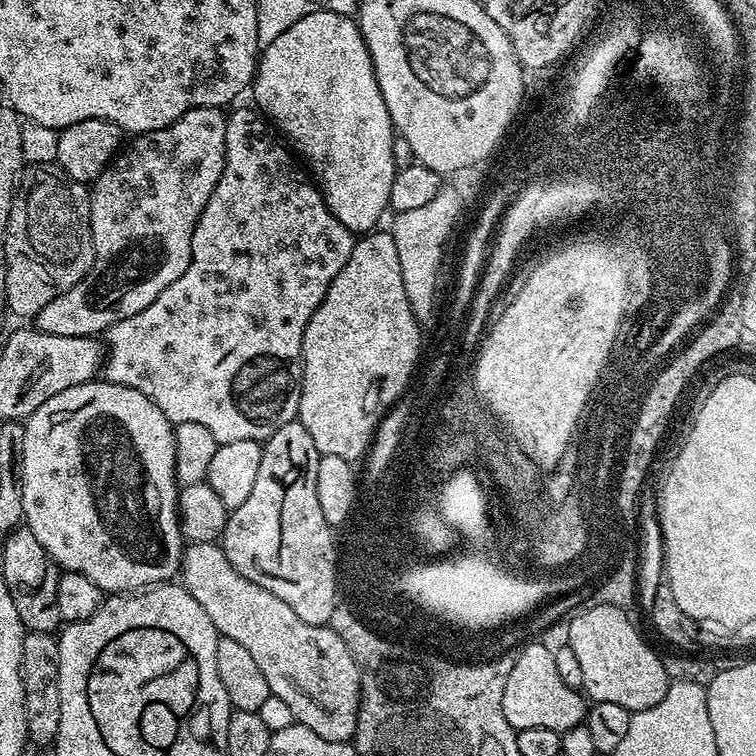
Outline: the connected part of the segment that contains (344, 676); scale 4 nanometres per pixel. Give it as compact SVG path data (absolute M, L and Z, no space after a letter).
M202 542L185 547L182 583L186 591L200 603L202 610L206 610L217 632L226 638L234 638L234 642L239 642L254 657L258 670L262 670L266 678L266 686L270 686L272 695L282 698L282 702L290 706L295 723L306 726L306 730L314 730L314 734L318 734L318 738L326 738L326 742L346 744L355 737L360 709L360 667L354 662L354 654L350 654L346 642L342 642L332 628L302 622L302 618L298 618L298 614L294 614L294 610L290 610L282 598L250 582L250 578L242 578L242 574L230 566L219 543Z

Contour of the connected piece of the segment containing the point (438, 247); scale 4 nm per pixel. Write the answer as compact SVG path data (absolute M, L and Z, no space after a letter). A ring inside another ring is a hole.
M441 187L440 192L426 206L418 206L418 210L406 210L395 217L396 221L390 225L390 231L394 238L394 246L398 250L398 262L402 266L402 286L406 286L406 298L410 298L411 309L415 309L419 314L428 314L432 298L432 275L434 275L436 262L439 259L439 253L445 245L446 234L449 225L452 224L452 215L455 210L461 206L457 195L450 187Z

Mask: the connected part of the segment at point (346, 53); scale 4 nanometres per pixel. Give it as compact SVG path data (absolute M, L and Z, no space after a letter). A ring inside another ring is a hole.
M310 10L298 18L290 30L278 34L270 46L262 49L256 65L256 79L250 85L250 96L256 99L255 107L288 135L287 143L304 155L303 163L314 177L330 214L353 234L373 231L384 211L387 213L390 208L390 186L394 186L398 171L394 162L396 136L359 23L351 15L335 10Z

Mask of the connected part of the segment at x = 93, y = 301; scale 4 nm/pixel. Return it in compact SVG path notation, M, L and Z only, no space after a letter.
M189 108L186 114L182 114L182 118L178 118L170 126L166 126L162 130L139 133L135 138L129 140L132 141L129 144L127 141L126 147L117 152L116 159L109 164L106 170L102 170L100 177L93 180L90 185L88 201L90 202L90 226L94 242L94 262L88 273L74 286L70 286L70 290L66 290L66 294L54 298L54 302L48 303L47 306L42 306L40 313L34 317L35 327L39 328L41 332L59 336L96 336L107 333L108 328L122 322L122 318L130 318L133 314L146 310L146 306L150 306L150 302L154 302L154 298L158 298L158 294L162 294L162 290L166 290L166 286L170 286L170 282L178 282L178 278L182 278L182 274L186 274L186 266L190 266L192 239L194 230L198 226L198 218L202 214L206 202L210 202L210 194L214 194L214 186L218 186L218 178L224 169L224 159L226 158L225 113L219 108Z

